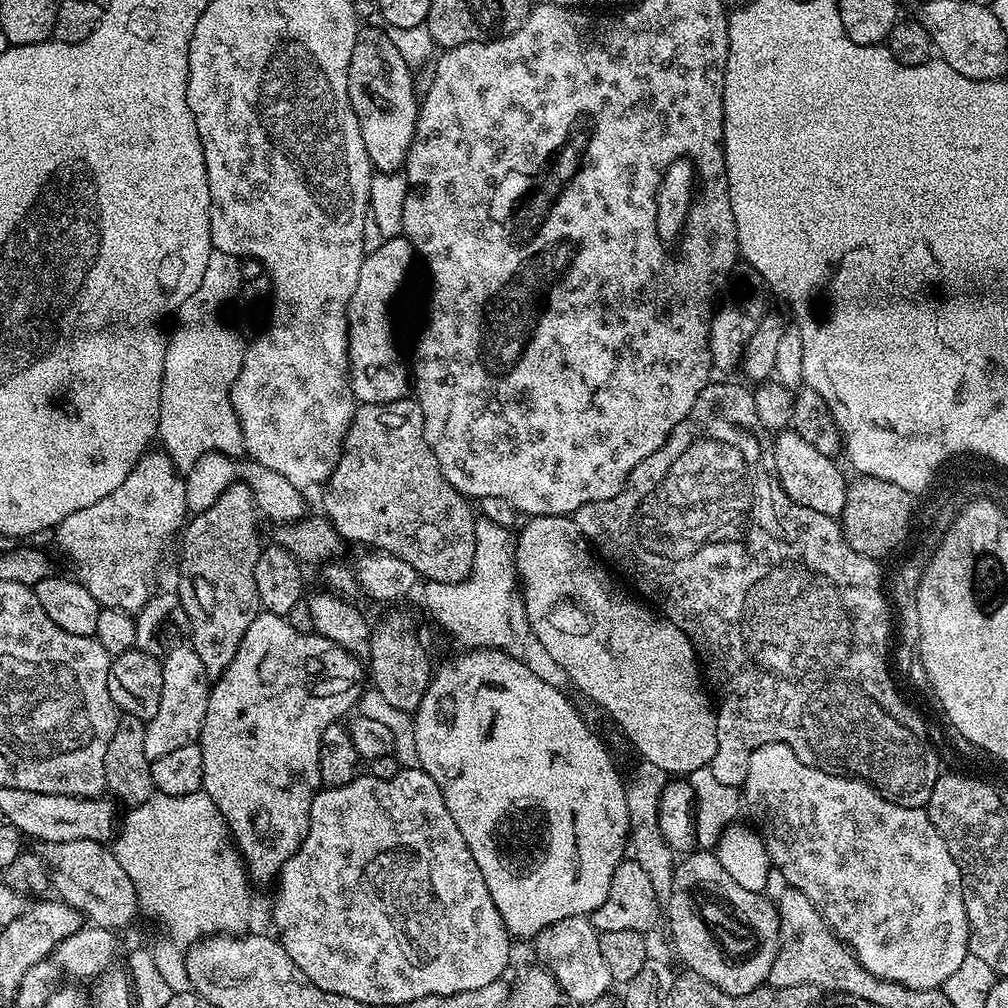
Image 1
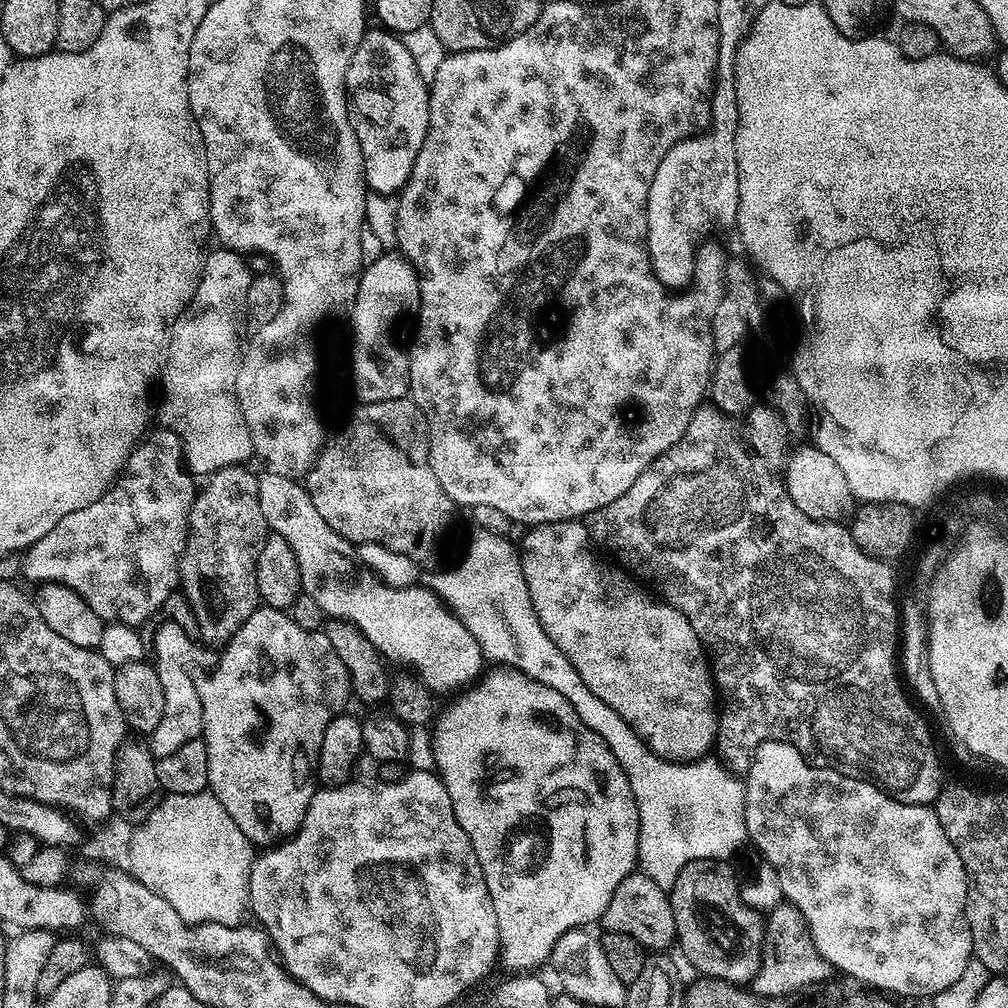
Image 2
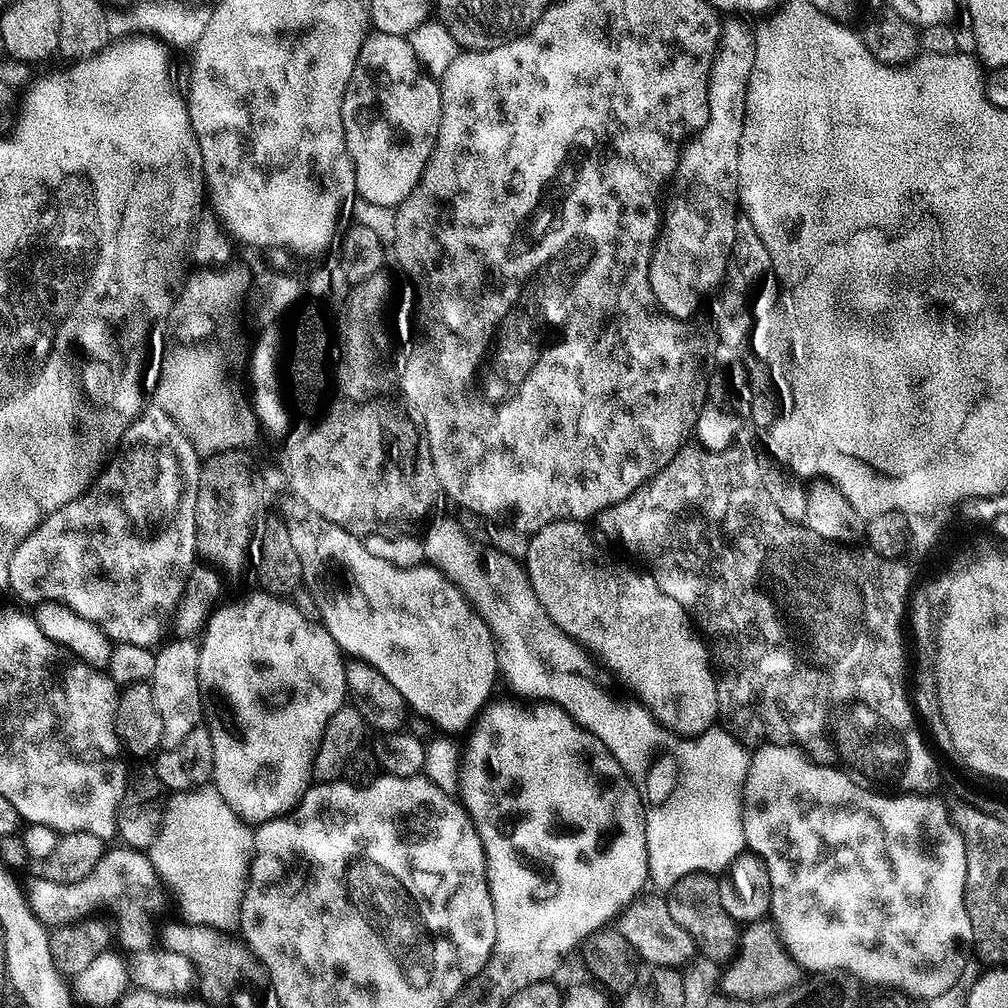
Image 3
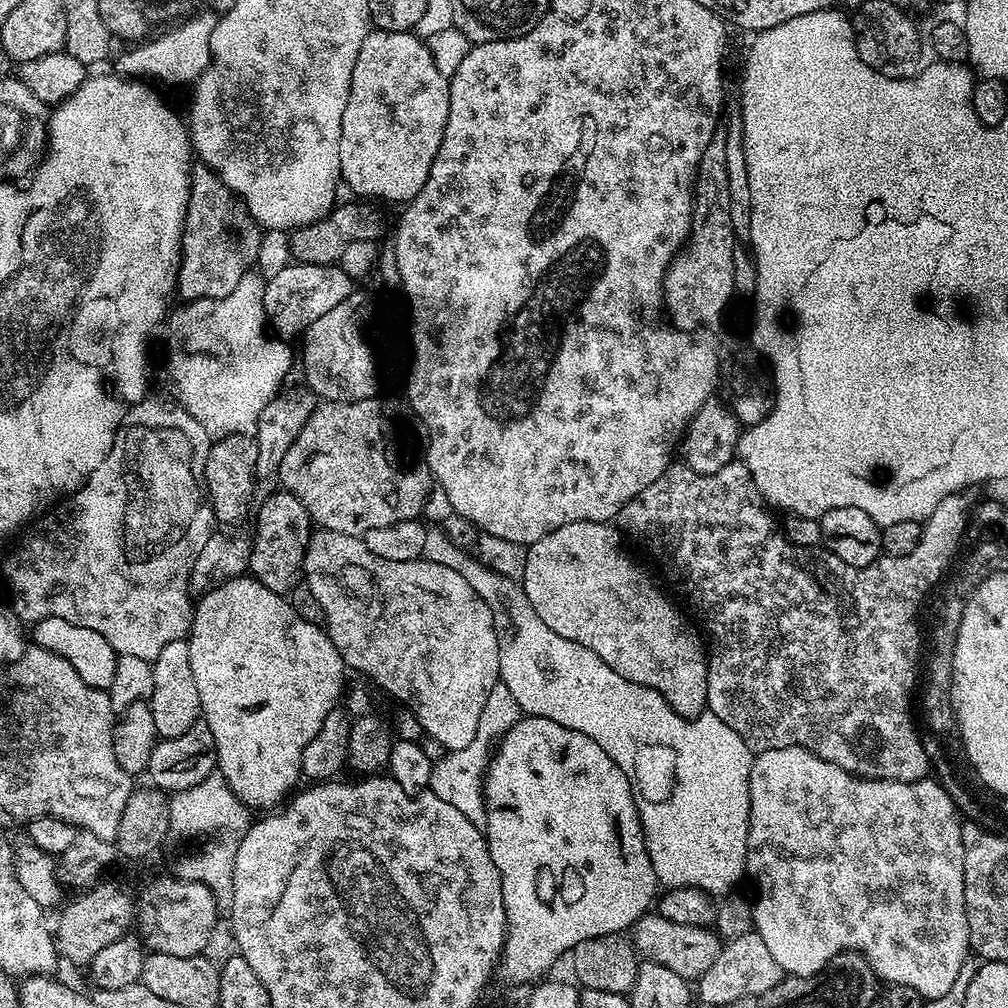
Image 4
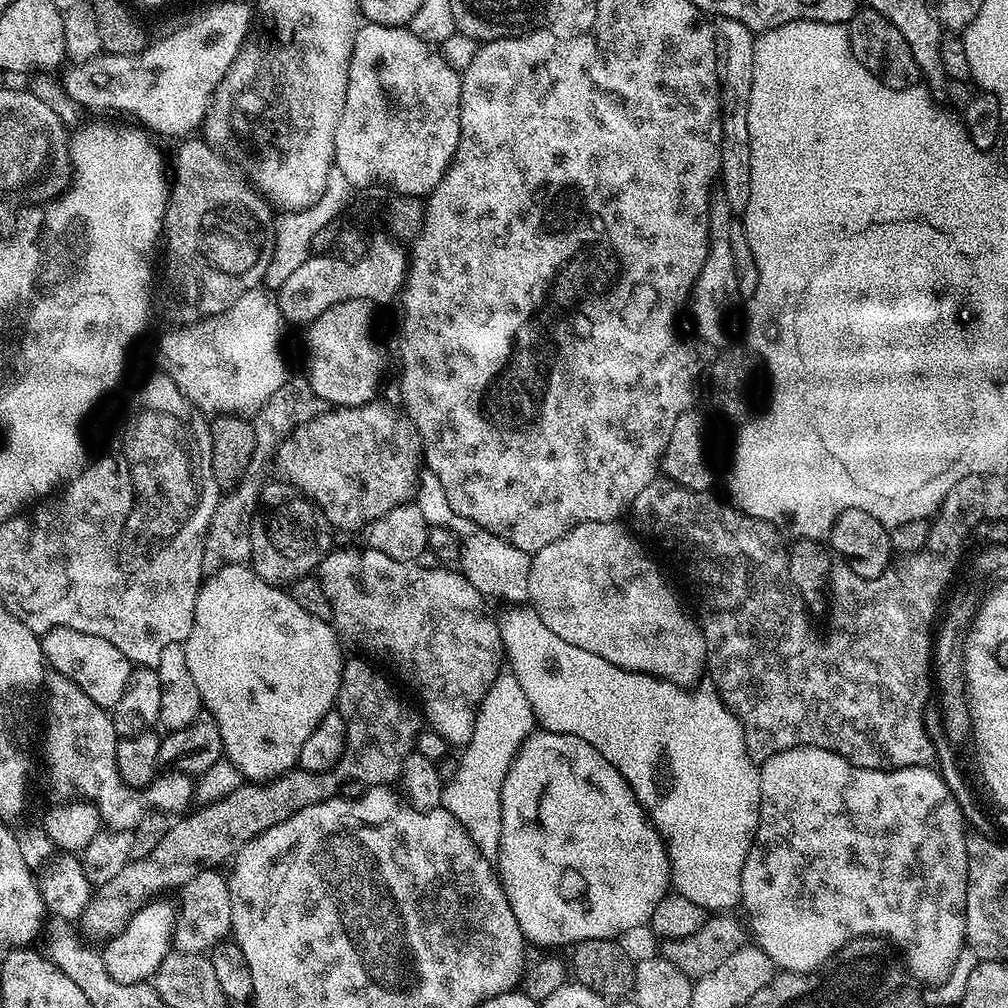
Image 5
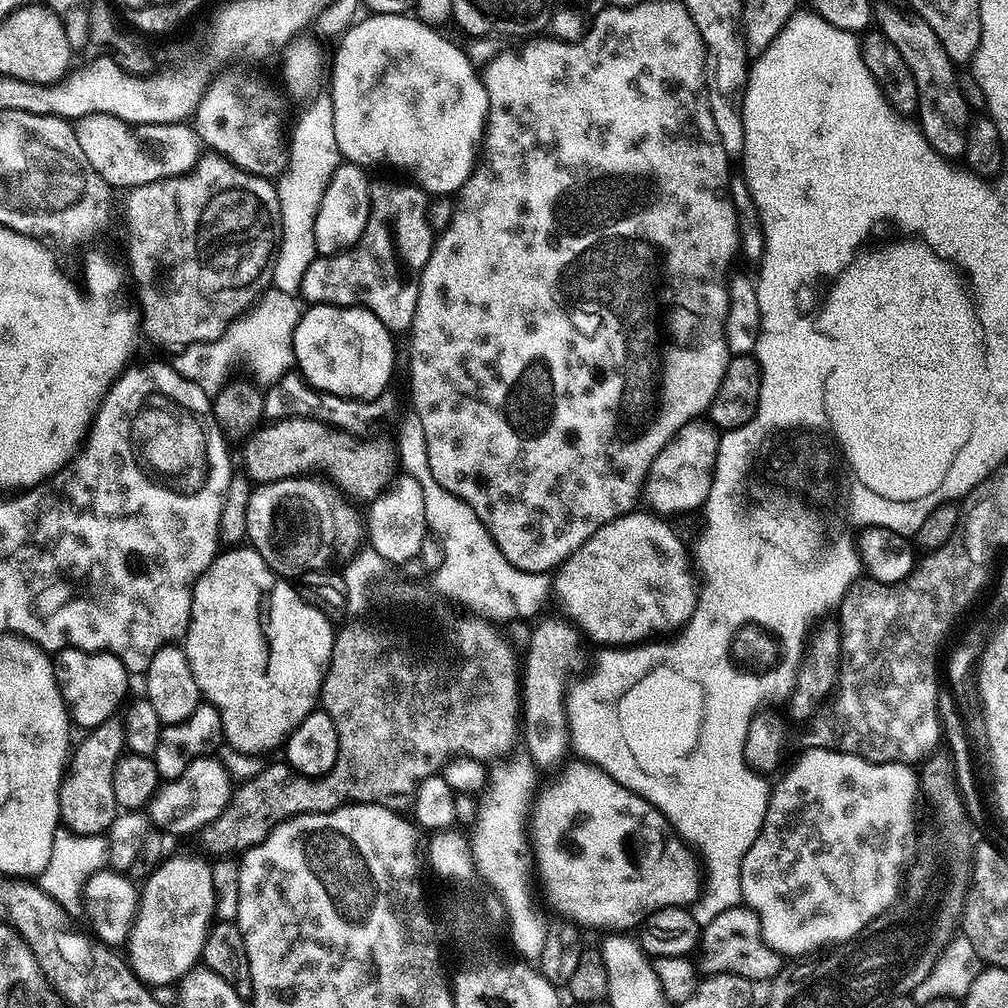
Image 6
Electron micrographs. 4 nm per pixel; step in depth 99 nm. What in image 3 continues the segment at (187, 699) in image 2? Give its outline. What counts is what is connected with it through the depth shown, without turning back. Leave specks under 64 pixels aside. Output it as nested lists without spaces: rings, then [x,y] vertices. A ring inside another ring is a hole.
[[[169,639],[164,649],[159,649],[154,658],[154,674],[150,681],[154,703],[158,705],[158,714],[162,717],[161,749],[173,748],[190,735],[190,730],[201,727],[205,715],[204,700],[200,687],[198,662],[200,661],[200,645],[196,640]]]

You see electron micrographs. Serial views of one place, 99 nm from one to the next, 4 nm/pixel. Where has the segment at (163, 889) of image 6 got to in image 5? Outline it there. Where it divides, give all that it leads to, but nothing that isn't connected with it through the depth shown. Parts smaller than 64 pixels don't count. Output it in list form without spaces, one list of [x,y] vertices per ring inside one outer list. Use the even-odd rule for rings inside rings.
[[[153,898],[144,904],[136,914],[129,920],[129,924],[125,926],[117,936],[113,936],[111,940],[103,945],[102,955],[104,957],[104,965],[106,966],[106,974],[110,974],[110,978],[114,978],[114,982],[122,982],[123,984],[142,984],[151,979],[156,970],[172,950],[172,932],[176,928],[177,905],[172,904],[165,898]]]

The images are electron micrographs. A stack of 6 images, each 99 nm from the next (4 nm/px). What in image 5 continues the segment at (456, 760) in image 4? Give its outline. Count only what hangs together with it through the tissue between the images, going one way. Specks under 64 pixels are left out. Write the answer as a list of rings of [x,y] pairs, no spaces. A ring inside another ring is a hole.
[[[501,670],[494,678],[493,684],[486,690],[480,707],[476,709],[474,734],[468,744],[463,745],[460,761],[452,772],[452,777],[444,780],[442,806],[468,831],[476,844],[477,850],[489,858],[500,851],[500,831],[502,830],[502,782],[512,765],[512,759],[524,744],[527,736],[531,736],[537,727],[536,715],[532,712],[530,702],[526,698],[526,690],[522,690],[522,682],[510,670]]]

